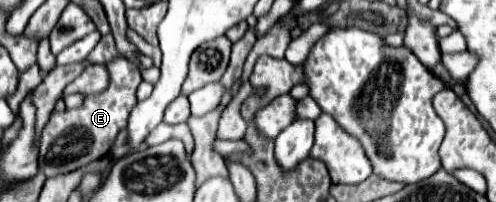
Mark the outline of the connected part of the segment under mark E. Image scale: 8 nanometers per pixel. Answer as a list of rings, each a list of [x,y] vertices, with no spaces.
[[[114,58],[106,62],[106,68],[110,82],[104,92],[86,96],[82,106],[78,108],[66,108],[50,116],[50,122],[46,124],[40,138],[38,158],[38,170],[44,172],[46,178],[74,172],[90,162],[104,158],[114,146],[114,140],[120,130],[126,128],[130,110],[136,106],[136,88],[142,82],[142,76],[138,68],[132,68],[132,64],[128,64],[128,60],[124,58]]]

